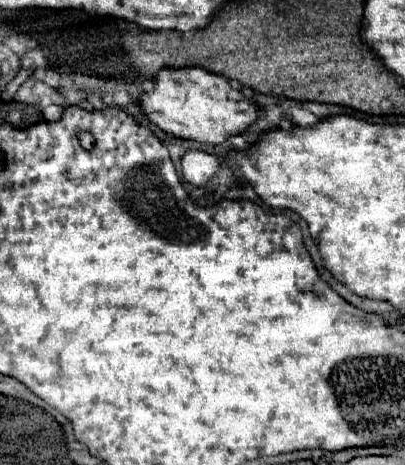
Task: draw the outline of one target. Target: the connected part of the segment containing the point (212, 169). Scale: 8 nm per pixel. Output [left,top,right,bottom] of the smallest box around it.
[181,150,221,186]

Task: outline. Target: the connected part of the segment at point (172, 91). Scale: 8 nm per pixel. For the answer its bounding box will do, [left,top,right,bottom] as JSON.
[141,68,261,146]

